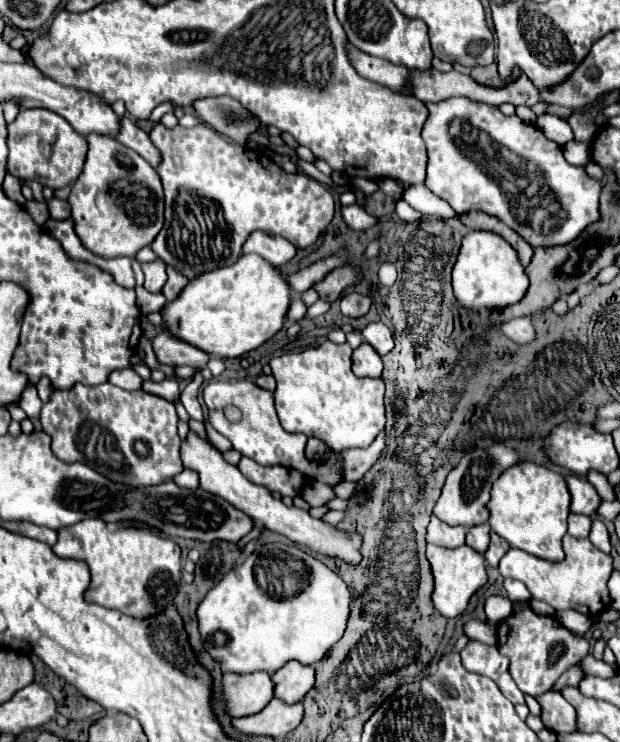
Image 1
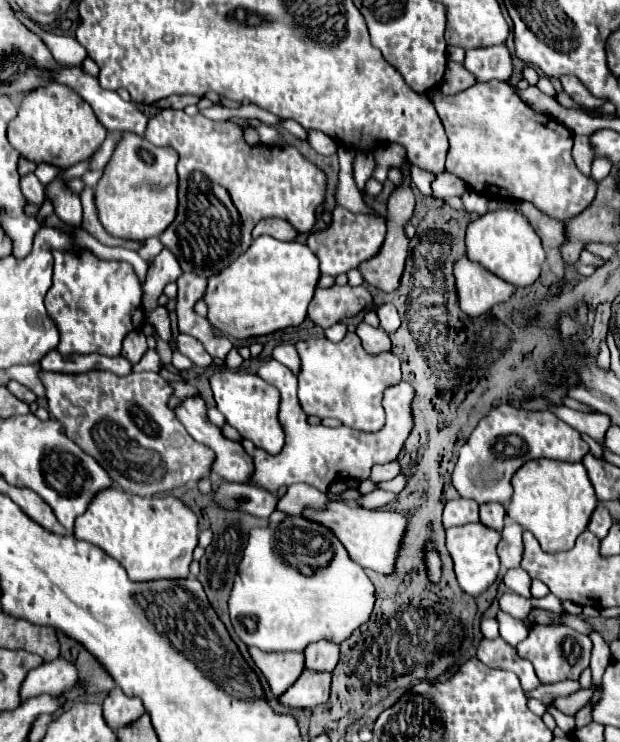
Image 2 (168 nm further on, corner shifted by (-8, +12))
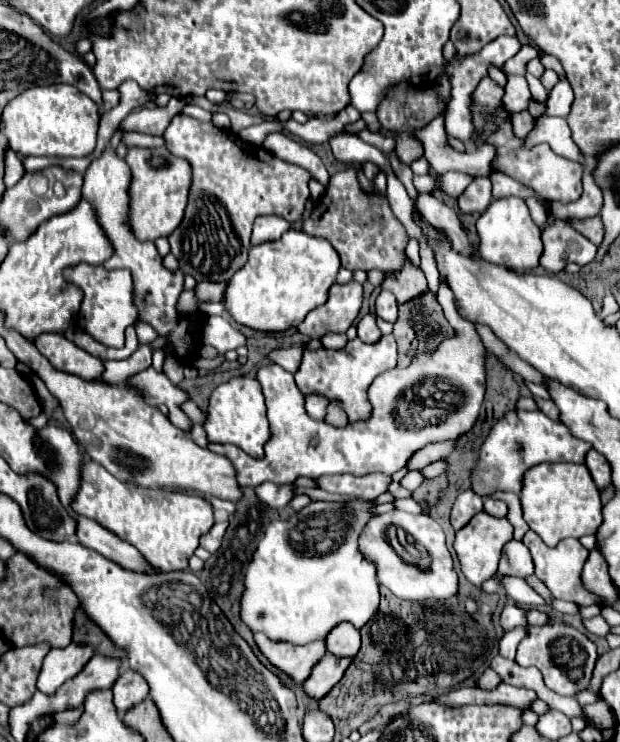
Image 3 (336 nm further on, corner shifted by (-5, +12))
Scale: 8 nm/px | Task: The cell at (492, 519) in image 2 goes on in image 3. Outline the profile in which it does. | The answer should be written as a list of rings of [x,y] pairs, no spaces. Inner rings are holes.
[[[487,498],[485,500],[485,512],[493,514],[493,516],[507,516],[507,504],[503,500],[493,500],[493,498]]]

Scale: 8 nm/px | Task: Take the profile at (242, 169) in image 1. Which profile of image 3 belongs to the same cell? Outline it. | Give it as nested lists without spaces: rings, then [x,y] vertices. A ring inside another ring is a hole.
[[[185,114],[173,116],[163,138],[167,142],[165,146],[169,152],[173,152],[179,158],[189,160],[189,164],[193,166],[193,186],[189,194],[189,206],[185,210],[185,218],[181,226],[169,236],[169,244],[171,244],[171,252],[179,260],[179,268],[185,274],[191,274],[197,282],[201,280],[227,282],[237,270],[245,266],[247,252],[249,252],[251,226],[257,216],[277,214],[289,222],[295,222],[303,216],[303,210],[309,198],[309,186],[307,186],[309,172],[305,168],[289,164],[273,156],[261,146],[243,142],[231,130],[219,130],[213,124],[199,122]]]

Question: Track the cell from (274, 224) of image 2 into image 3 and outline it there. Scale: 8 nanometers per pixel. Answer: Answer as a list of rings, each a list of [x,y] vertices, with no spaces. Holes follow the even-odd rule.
[[[259,216],[255,220],[255,226],[253,226],[253,234],[251,234],[251,244],[257,246],[257,244],[263,244],[263,242],[269,242],[269,240],[279,240],[279,236],[283,232],[289,230],[289,222],[281,216]]]

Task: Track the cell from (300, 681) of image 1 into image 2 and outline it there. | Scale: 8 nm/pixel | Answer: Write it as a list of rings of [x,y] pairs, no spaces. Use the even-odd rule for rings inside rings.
[[[320,640],[304,648],[304,668],[314,672],[332,672],[338,660],[338,644]]]

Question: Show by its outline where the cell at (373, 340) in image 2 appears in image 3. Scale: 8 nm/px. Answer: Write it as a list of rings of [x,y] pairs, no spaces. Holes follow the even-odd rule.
[[[373,314],[363,316],[359,320],[359,324],[357,324],[357,330],[359,330],[359,338],[363,342],[367,342],[367,344],[373,344],[373,342],[377,342],[381,338],[381,332],[377,328],[377,318]]]

